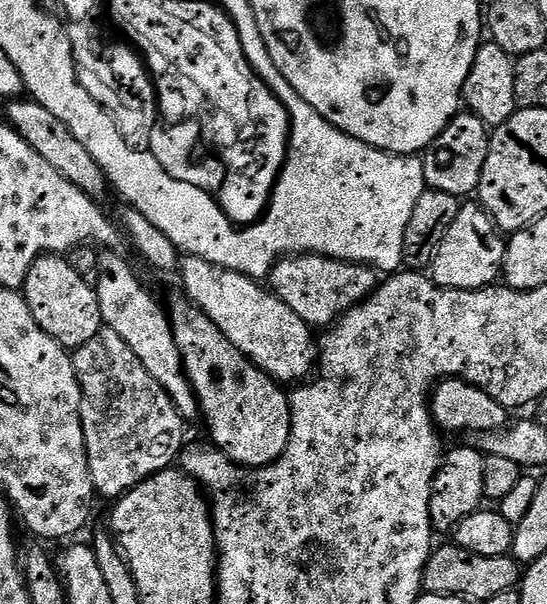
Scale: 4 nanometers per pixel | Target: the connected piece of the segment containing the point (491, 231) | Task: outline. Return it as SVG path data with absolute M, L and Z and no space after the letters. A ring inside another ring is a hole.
M464 203L457 218L453 218L453 226L449 226L449 234L445 234L437 250L429 275L431 280L442 288L478 292L492 287L500 279L506 253L507 240L504 233L495 227L495 219L483 209L482 204Z

